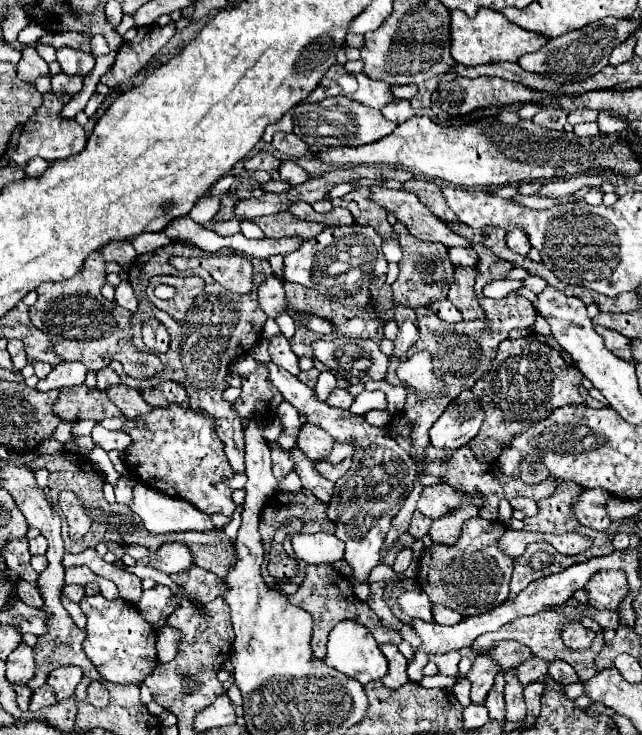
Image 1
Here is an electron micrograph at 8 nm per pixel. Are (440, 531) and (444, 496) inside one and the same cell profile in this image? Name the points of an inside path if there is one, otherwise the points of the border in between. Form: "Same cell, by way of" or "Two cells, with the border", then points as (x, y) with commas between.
Two cells, with the border (432, 521), (439, 519), (441, 516), (448, 515), (450, 511), (466, 507), (467, 504)

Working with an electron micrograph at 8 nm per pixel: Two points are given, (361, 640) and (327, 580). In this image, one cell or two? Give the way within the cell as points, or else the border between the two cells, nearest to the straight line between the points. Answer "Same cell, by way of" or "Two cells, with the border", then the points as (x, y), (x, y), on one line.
Two cells, with the border (324, 659), (331, 630), (339, 622), (345, 620), (356, 620), (356, 623), (365, 626), (375, 637), (377, 644), (380, 645)

